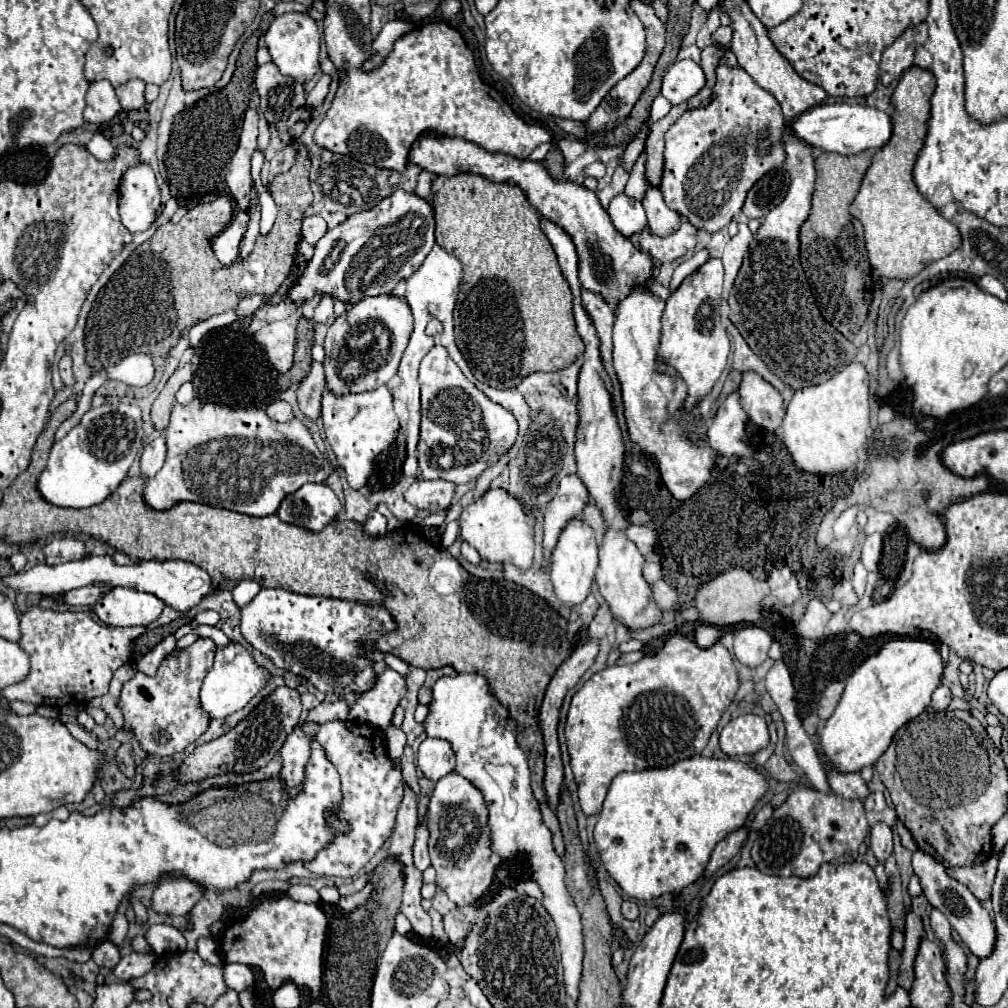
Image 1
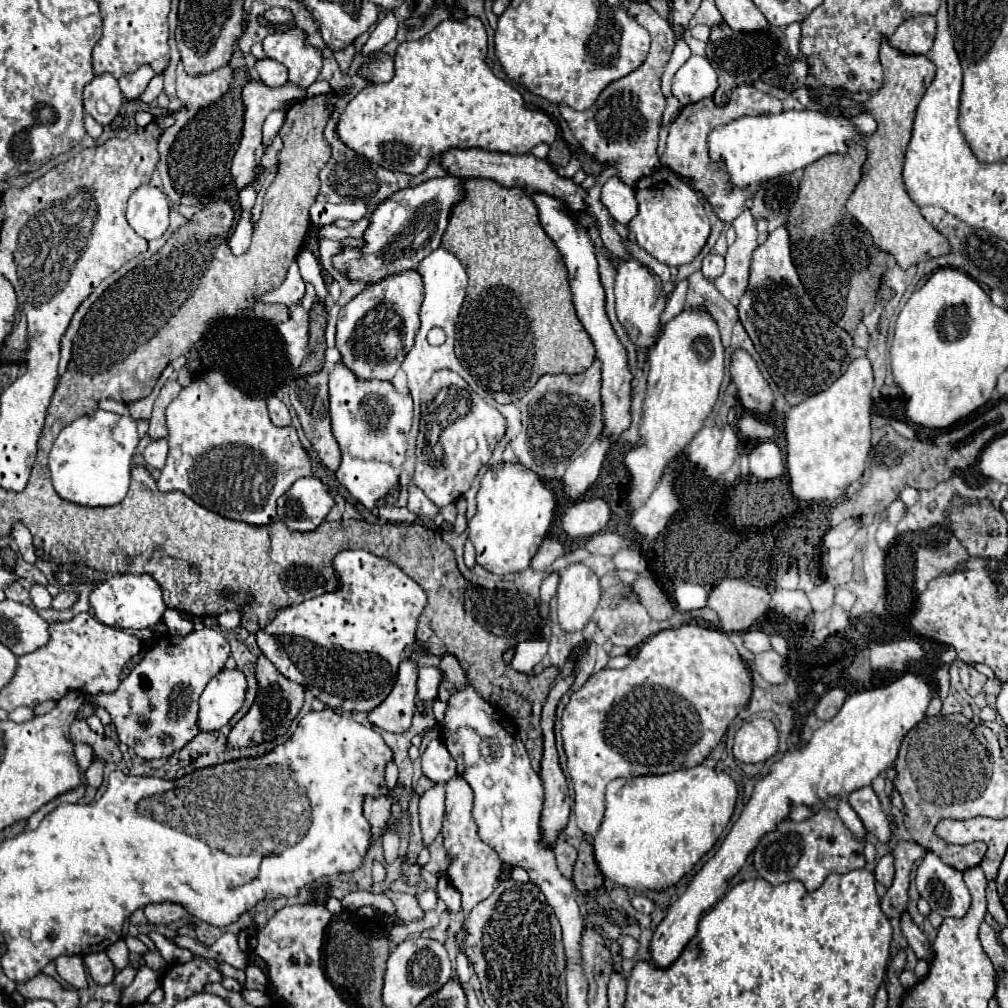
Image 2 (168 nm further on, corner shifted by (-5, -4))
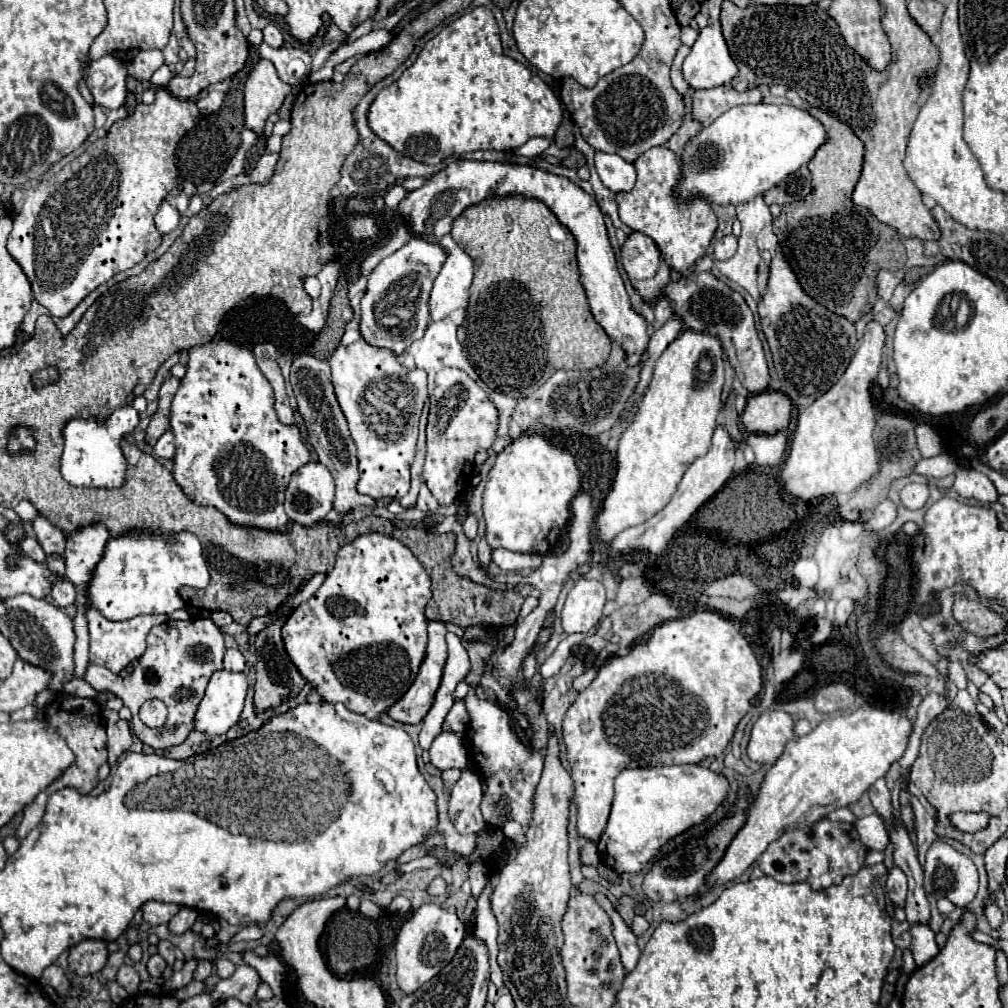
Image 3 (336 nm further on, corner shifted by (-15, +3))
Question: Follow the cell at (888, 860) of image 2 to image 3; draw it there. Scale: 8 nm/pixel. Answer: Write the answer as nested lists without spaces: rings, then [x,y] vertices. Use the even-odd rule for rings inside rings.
[[[893,868],[889,870],[889,878],[885,884],[887,896],[891,898],[893,906],[905,906],[905,896],[907,896],[907,876],[901,868]]]

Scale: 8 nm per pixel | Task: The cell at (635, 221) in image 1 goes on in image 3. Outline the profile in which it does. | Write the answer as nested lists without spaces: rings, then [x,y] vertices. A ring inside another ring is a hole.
[[[595,152],[595,170],[601,182],[615,194],[627,192],[631,190],[631,186],[635,186],[635,168],[619,154]]]

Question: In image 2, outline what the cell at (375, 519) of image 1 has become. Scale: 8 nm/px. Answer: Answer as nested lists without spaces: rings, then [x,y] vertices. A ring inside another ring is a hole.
[[[337,363],[329,375],[329,403],[331,403],[331,409],[329,409],[331,429],[341,451],[341,465],[335,471],[335,477],[343,487],[347,487],[347,491],[359,503],[363,503],[367,509],[375,509],[377,501],[383,495],[387,495],[389,489],[399,481],[399,473],[401,473],[405,453],[407,453],[409,429],[413,421],[411,397],[399,395],[395,387],[387,381],[361,381],[353,377],[353,373],[345,369],[345,365]]]

